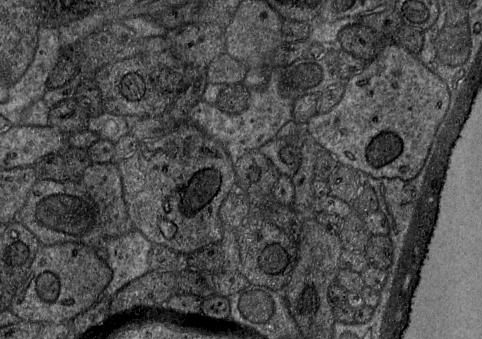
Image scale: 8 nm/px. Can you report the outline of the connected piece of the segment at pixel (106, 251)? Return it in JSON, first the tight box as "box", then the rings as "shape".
{"box":[102,229,153,297],"shape":[[[136,229],[121,236],[105,238],[102,256],[112,270],[112,278],[103,291],[103,297],[114,297],[128,283],[151,270],[149,254],[153,245]]]}

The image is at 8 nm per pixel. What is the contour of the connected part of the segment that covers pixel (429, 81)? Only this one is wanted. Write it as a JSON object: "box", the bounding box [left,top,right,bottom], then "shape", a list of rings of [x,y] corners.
{"box":[306,42,450,181],"shape":[[[390,42],[373,60],[367,61],[366,67],[359,73],[349,77],[344,82],[344,93],[340,101],[326,113],[317,112],[306,123],[306,130],[310,137],[318,143],[323,150],[330,153],[339,163],[350,167],[356,171],[361,171],[374,178],[399,178],[409,181],[416,177],[428,157],[429,150],[436,132],[436,129],[444,118],[450,106],[450,92],[447,85],[430,71],[419,59],[418,56],[409,52],[407,49]]]}

